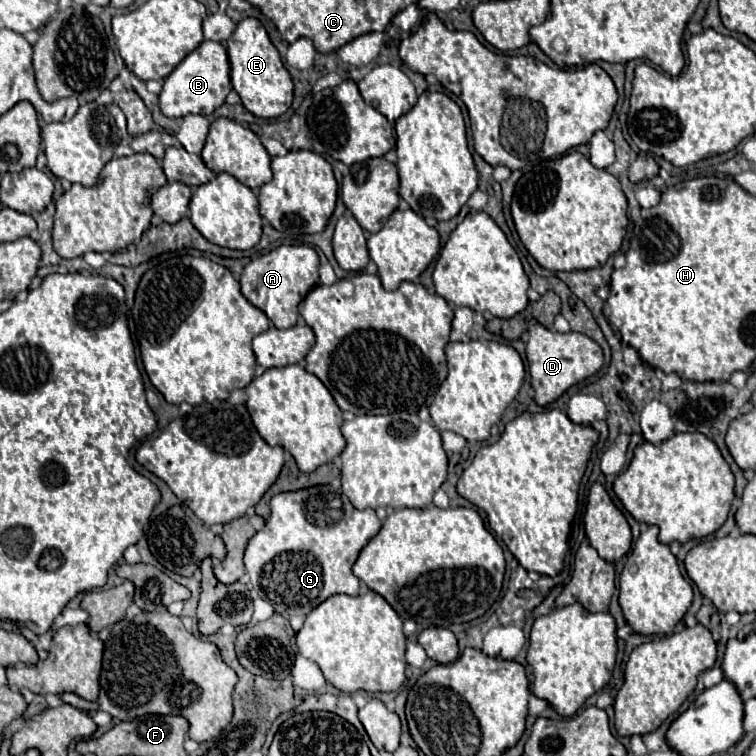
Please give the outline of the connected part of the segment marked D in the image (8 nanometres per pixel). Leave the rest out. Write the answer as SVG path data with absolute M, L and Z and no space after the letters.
M530 319L530 323L528 323L526 359L528 359L530 377L532 377L532 387L536 391L534 399L538 405L550 405L568 387L598 373L604 363L602 347L594 339L590 339L588 335L576 333L576 331L558 333L558 331L552 331L552 329L540 325L536 319Z

